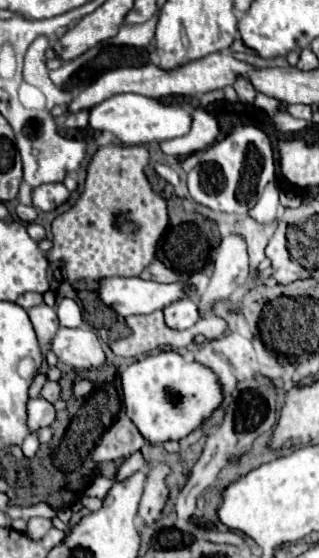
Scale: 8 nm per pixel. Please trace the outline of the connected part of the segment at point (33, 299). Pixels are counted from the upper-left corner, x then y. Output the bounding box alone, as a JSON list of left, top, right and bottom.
[16,293,42,309]

